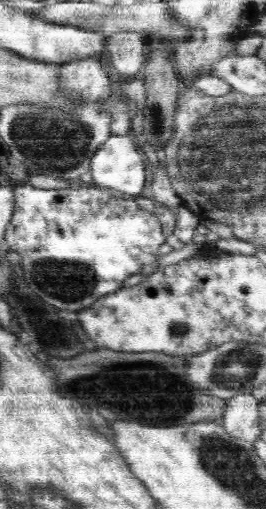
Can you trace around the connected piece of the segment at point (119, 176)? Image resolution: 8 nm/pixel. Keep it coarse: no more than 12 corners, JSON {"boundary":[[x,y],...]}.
{"boundary":[[112,134],[90,165],[94,185],[137,196],[147,184],[131,134]]}

